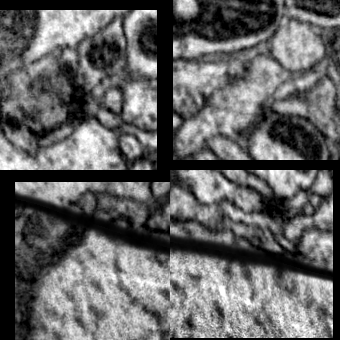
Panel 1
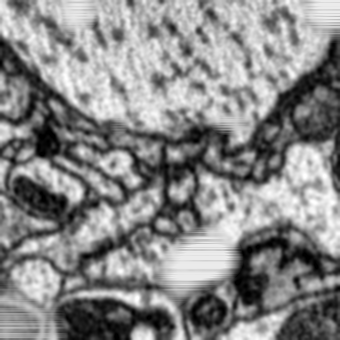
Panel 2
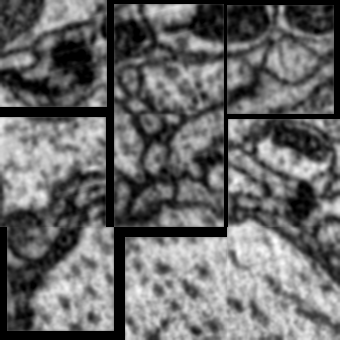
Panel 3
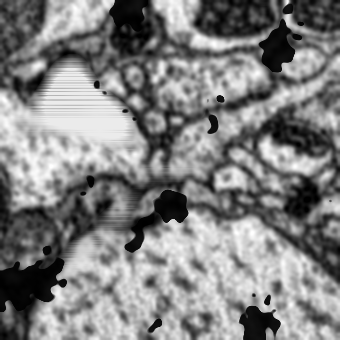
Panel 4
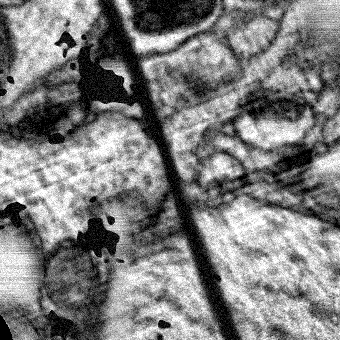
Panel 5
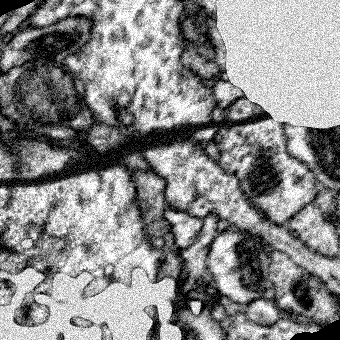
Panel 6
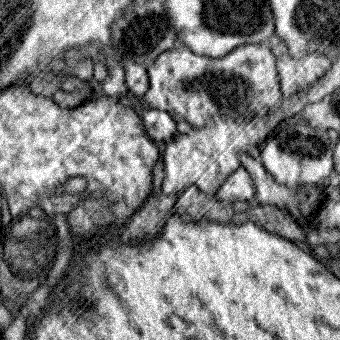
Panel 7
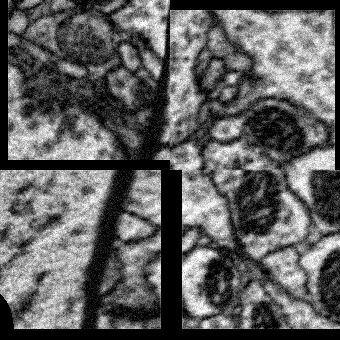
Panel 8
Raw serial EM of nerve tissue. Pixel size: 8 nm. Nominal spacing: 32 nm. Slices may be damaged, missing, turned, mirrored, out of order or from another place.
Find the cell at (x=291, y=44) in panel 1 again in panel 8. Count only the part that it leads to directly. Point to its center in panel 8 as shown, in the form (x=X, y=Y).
(x=282, y=267)

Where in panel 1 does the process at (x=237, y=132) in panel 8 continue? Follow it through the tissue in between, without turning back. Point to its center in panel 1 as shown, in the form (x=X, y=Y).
(x=113, y=99)

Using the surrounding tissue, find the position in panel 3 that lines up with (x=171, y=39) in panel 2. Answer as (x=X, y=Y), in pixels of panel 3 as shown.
(x=188, y=311)

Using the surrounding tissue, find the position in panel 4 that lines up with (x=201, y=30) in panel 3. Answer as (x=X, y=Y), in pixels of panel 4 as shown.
(x=204, y=27)

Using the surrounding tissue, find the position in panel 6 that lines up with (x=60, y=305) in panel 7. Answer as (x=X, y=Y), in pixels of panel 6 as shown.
(x=6, y=149)

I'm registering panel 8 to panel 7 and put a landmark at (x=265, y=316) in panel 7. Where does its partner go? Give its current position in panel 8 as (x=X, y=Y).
(x=53, y=280)

